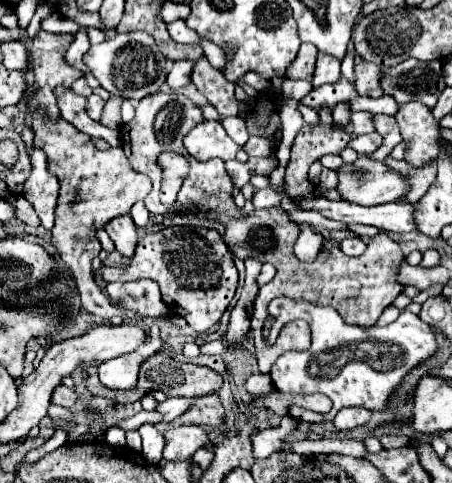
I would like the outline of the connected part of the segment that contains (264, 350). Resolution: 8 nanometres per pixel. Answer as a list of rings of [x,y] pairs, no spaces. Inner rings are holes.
[[[194,205],[189,206],[190,217],[213,217],[224,225],[224,241],[234,257],[246,261],[256,259],[260,263],[272,263],[276,267],[276,277],[270,281],[270,291],[260,291],[254,303],[254,317],[252,317],[252,335],[256,345],[256,359],[260,373],[268,373],[274,359],[282,353],[282,349],[274,349],[262,335],[262,327],[268,315],[268,303],[276,297],[290,297],[294,301],[310,301],[314,305],[332,305],[346,323],[350,325],[374,325],[380,313],[400,295],[402,285],[396,285],[396,269],[404,259],[400,245],[392,241],[388,235],[380,233],[370,239],[368,249],[360,257],[348,257],[340,249],[340,241],[326,239],[324,249],[320,249],[314,263],[302,263],[294,255],[294,243],[300,235],[302,225],[294,223],[288,213],[280,207],[260,209],[252,215],[233,220],[225,213],[201,212]],[[398,289],[398,293],[396,293]]]

